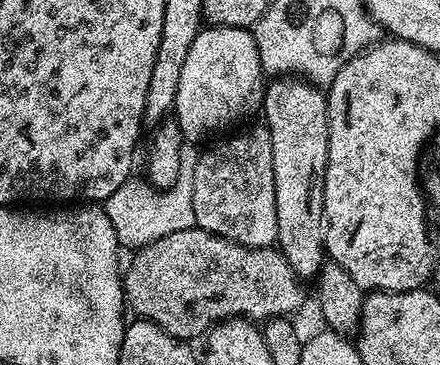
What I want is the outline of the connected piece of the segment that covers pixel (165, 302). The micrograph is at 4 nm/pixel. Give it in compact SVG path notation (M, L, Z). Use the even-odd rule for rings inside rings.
M197 227L184 231L172 231L150 245L144 245L133 254L130 266L125 266L122 292L127 306L135 309L139 318L160 326L165 333L171 333L180 340L189 342L190 337L201 338L220 321L245 319L265 323L271 317L289 318L306 301L302 290L303 278L292 271L288 259L277 248L250 249L237 245L223 237L217 237Z

